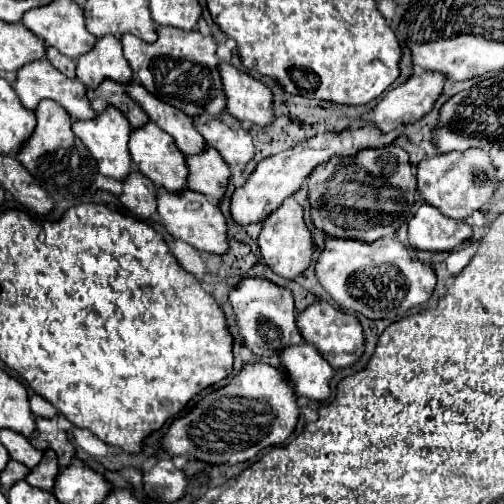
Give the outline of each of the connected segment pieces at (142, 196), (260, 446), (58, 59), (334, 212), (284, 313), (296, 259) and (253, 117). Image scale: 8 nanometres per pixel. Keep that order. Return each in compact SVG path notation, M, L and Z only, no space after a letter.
M131 172L127 180L123 182L125 190L119 196L121 204L135 214L137 218L149 220L157 210L157 188L151 184L149 178L145 178L141 172Z
M263 362L245 364L241 372L225 388L209 392L187 416L177 418L163 438L163 448L173 456L187 456L189 460L201 460L211 464L243 464L255 458L269 446L281 446L295 430L299 420L299 396L291 386L283 368L273 368Z
M47 48L47 60L59 70L63 72L67 78L75 78L75 62L71 58L65 58L61 52L57 52L55 48Z
M393 144L377 150L361 150L351 158L331 158L327 164L315 168L307 182L313 224L331 238L359 238L365 242L373 242L381 236L395 234L399 226L407 222L407 218L411 216L411 206L415 204L417 180L409 162L409 154Z
M247 278L229 294L233 312L239 324L239 330L245 338L245 346L257 356L273 356L287 346L301 344L303 336L295 322L295 304L293 294L287 288L271 284L265 278Z
M287 198L265 222L263 222L263 230L259 234L259 248L263 254L265 264L281 278L285 280L293 280L297 276L301 276L309 264L311 264L311 256L313 256L313 236L305 224L303 218L303 208L293 200Z
M221 64L227 112L249 126L269 126L273 122L273 92L231 64Z

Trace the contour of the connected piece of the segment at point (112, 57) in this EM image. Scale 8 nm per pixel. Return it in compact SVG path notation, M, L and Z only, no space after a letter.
M103 36L97 40L93 52L77 60L77 78L91 90L103 80L131 84L133 72L121 52L121 40L115 36Z

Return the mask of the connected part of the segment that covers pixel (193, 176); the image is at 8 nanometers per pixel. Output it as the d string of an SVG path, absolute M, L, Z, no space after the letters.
M207 148L199 156L187 156L189 164L189 188L213 198L221 200L225 196L231 170L221 160L221 154L215 148Z

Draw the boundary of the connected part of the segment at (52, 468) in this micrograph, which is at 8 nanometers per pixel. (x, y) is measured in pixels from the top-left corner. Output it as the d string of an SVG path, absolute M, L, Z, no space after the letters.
M45 450L43 460L39 462L39 466L35 466L31 470L31 474L25 478L25 482L31 484L31 486L35 486L35 488L51 492L53 486L55 486L57 474L59 474L59 464L57 464L55 452L53 450Z

